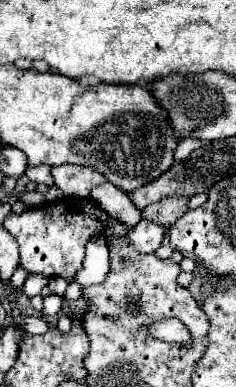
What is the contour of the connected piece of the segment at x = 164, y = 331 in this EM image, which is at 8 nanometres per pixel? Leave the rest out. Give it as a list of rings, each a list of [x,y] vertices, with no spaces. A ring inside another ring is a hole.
[[[157,320],[151,324],[151,334],[159,340],[169,340],[169,342],[179,342],[187,346],[191,342],[191,334],[187,326],[181,320]]]

